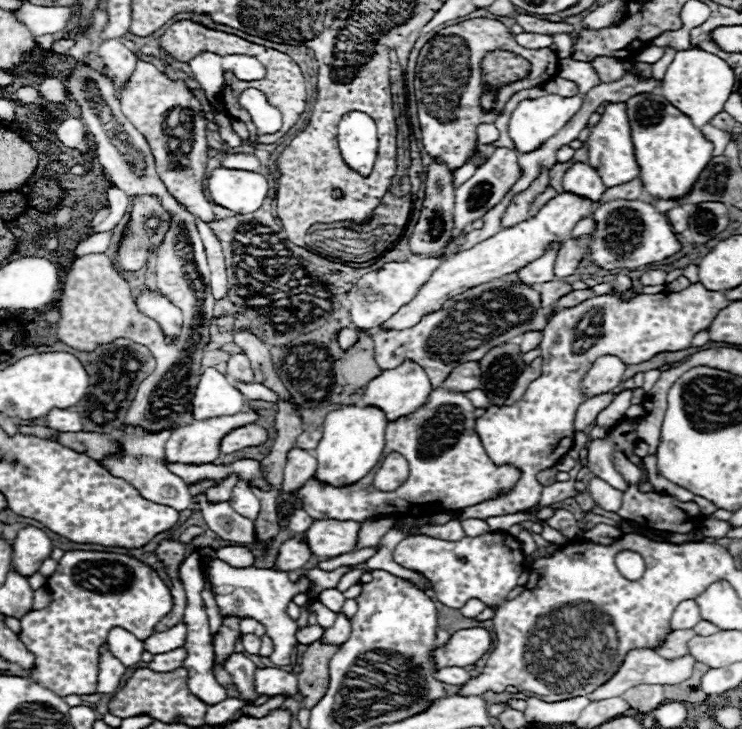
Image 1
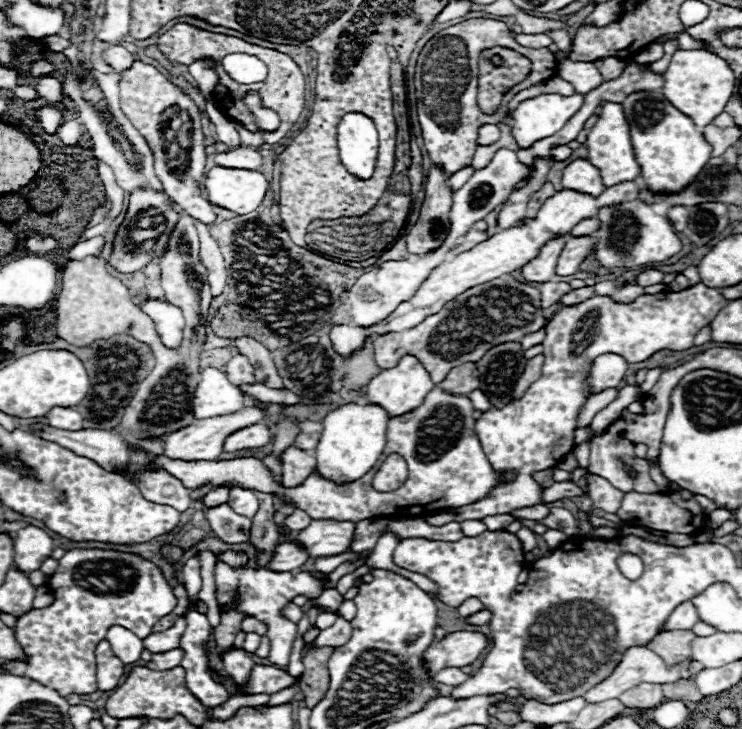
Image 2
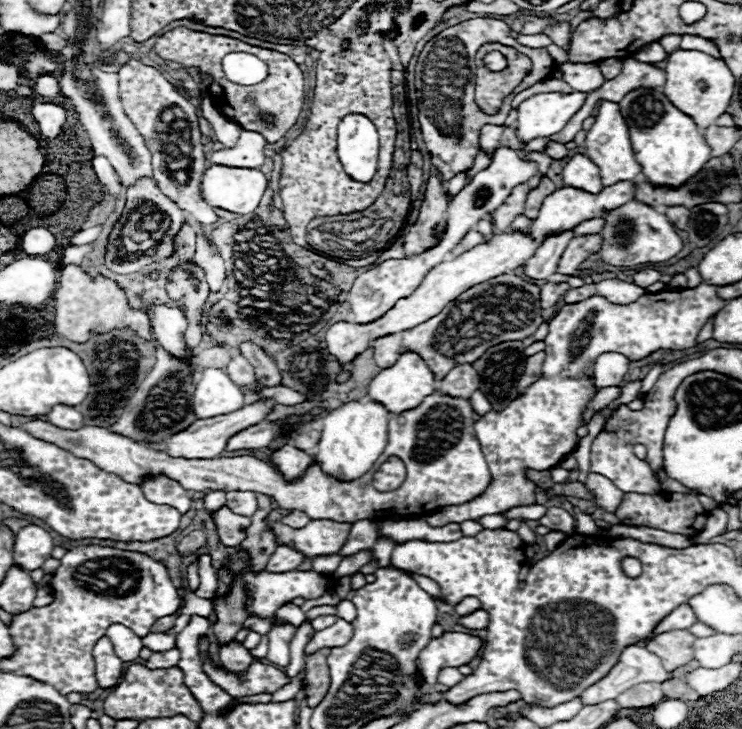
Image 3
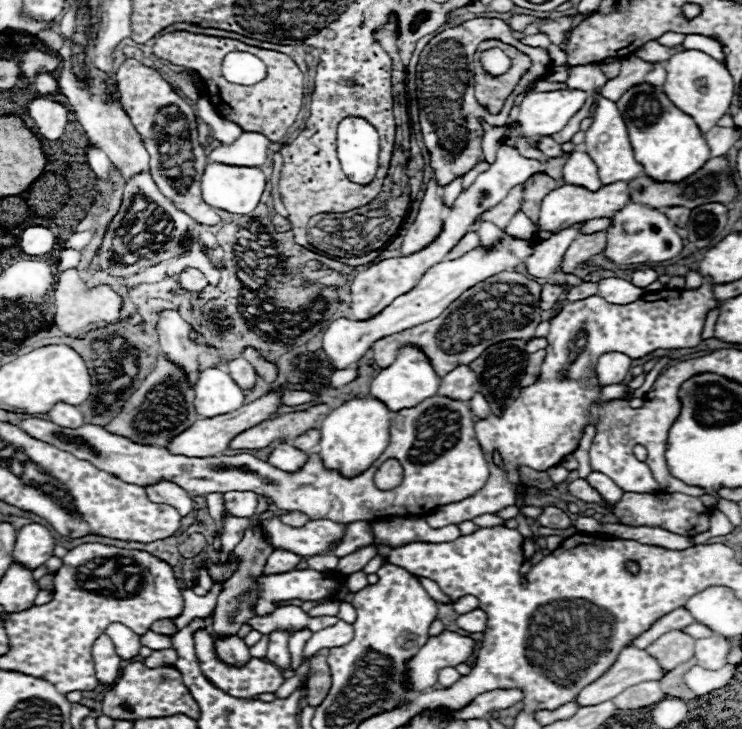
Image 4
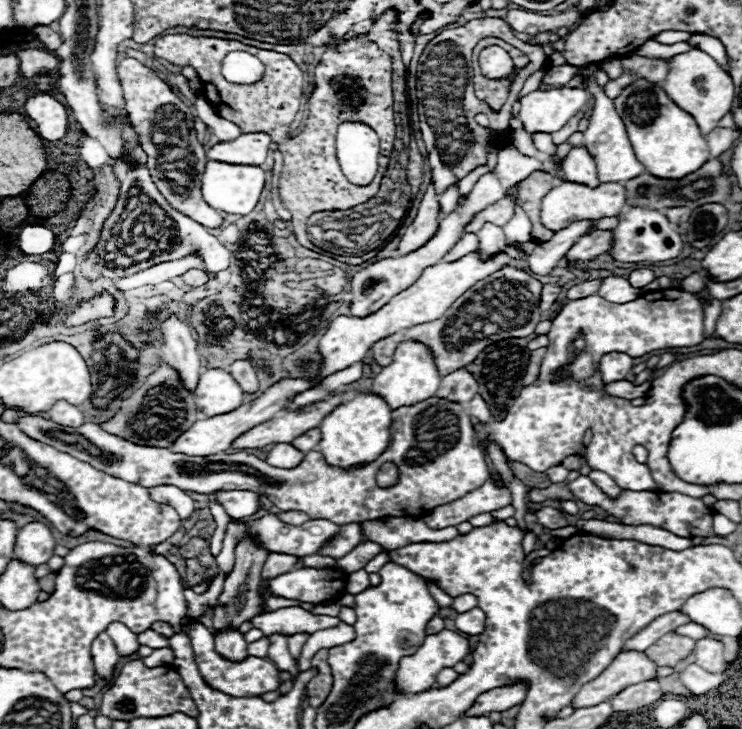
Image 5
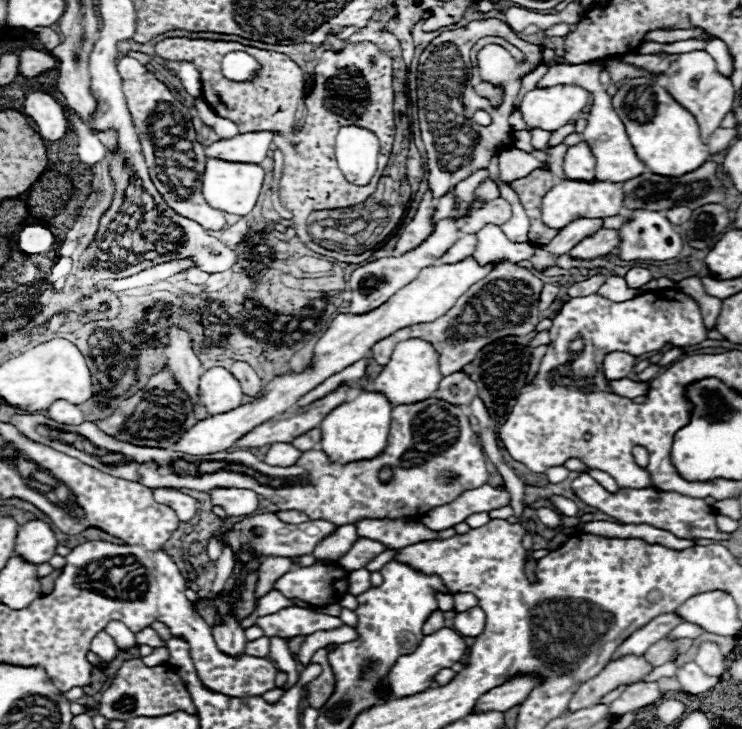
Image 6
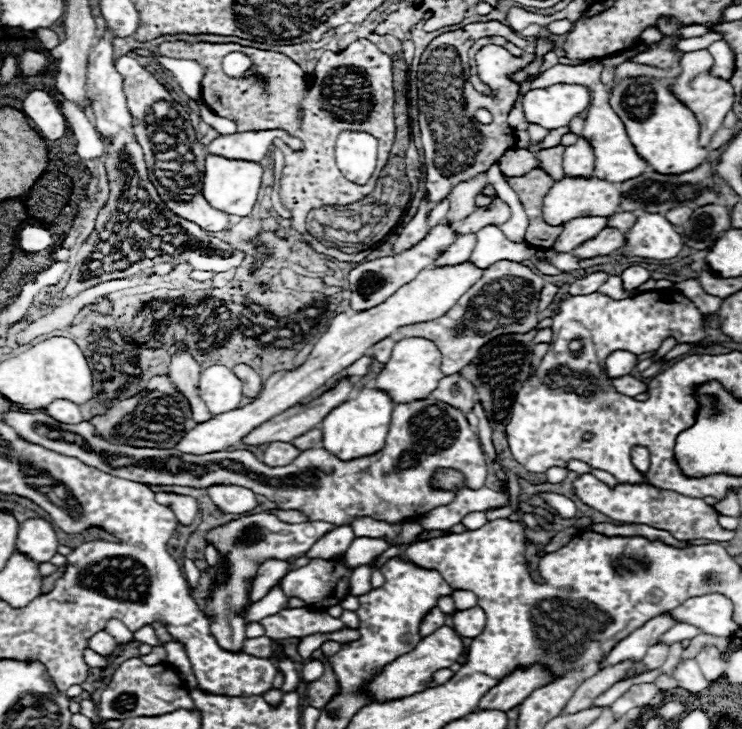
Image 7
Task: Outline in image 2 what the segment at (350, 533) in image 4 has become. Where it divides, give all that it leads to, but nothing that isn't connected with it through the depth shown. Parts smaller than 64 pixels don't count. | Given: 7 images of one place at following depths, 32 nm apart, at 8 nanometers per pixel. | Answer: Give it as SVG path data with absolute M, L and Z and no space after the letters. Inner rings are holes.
M378 518L378 520L364 520L358 522L354 528L354 538L348 548L348 552L362 552L362 550L372 550L376 540L382 536L384 526L388 524L388 518Z

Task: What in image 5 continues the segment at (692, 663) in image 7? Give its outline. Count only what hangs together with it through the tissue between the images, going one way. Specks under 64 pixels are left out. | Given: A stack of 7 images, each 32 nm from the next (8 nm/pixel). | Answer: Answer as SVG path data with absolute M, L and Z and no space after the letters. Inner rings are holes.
M688 664L686 670L680 674L680 682L682 682L694 696L706 694L706 692L710 692L712 688L718 688L724 680L726 680L726 672L708 674L708 672L704 672L700 666L696 666L696 664Z

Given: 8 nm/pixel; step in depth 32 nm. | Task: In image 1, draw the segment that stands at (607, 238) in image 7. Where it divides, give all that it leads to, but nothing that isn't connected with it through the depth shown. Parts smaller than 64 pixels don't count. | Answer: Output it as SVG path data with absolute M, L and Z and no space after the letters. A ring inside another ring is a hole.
M568 238L564 244L562 244L562 250L558 252L556 256L556 264L554 264L554 274L558 278L566 278L566 276L572 276L578 268L578 264L582 262L584 254L588 252L590 248L590 238Z

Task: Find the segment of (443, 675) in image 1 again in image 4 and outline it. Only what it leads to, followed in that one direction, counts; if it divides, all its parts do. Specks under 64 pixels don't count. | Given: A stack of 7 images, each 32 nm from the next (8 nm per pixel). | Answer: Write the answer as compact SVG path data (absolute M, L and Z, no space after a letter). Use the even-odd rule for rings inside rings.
M444 668L444 670L438 674L438 684L442 684L444 688L448 688L448 686L452 686L454 680L458 680L458 678L460 678L460 674L456 672L456 668Z

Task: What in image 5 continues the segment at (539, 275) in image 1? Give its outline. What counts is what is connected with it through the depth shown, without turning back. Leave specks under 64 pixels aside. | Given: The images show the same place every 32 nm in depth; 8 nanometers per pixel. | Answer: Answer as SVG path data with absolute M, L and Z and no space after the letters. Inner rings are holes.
M582 220L582 222L572 222L566 226L566 230L560 230L554 234L550 242L538 244L528 260L530 272L536 276L546 276L552 268L558 266L558 260L578 242L580 236L586 236L592 232L592 220Z

